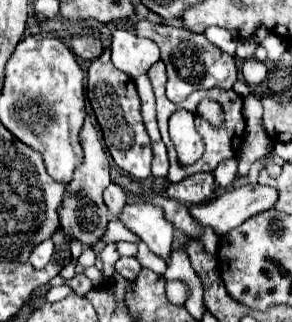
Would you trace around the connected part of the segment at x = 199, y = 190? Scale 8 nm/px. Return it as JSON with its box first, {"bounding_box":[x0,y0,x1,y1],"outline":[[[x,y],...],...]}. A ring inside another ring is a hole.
{"bounding_box":[166,174,216,204],"outline":[[[194,174],[182,182],[168,184],[166,196],[172,200],[180,200],[186,204],[202,204],[208,202],[216,192],[216,180],[212,174]]]}

